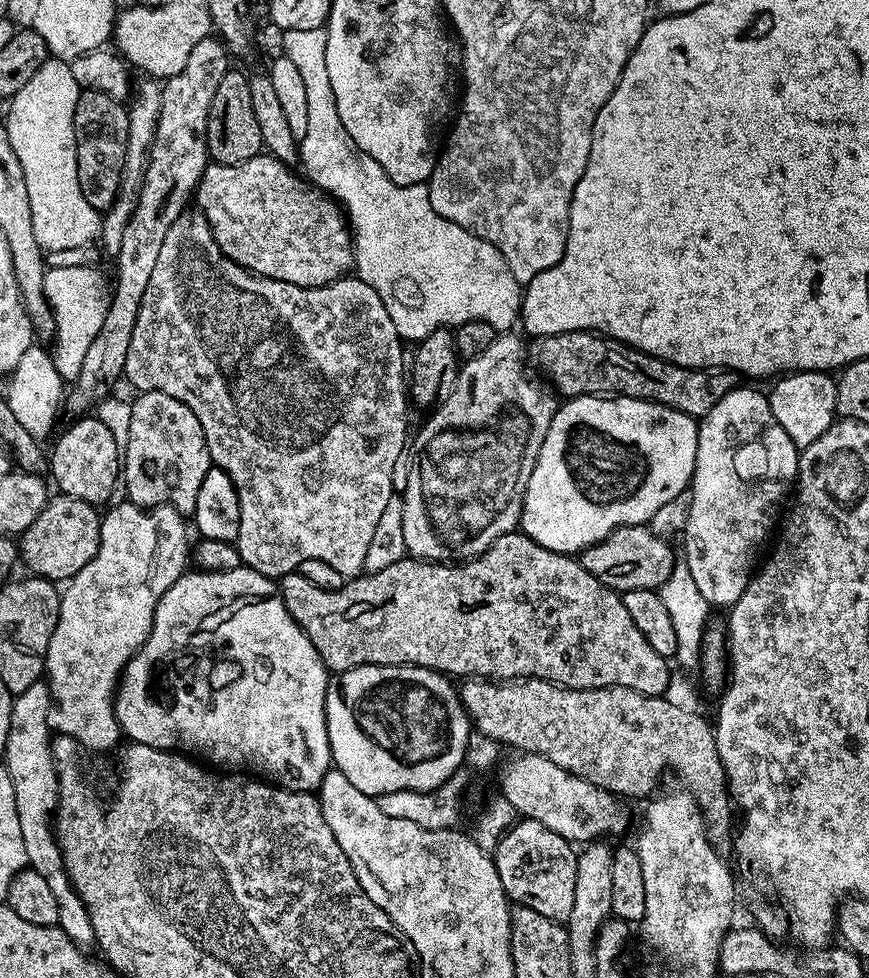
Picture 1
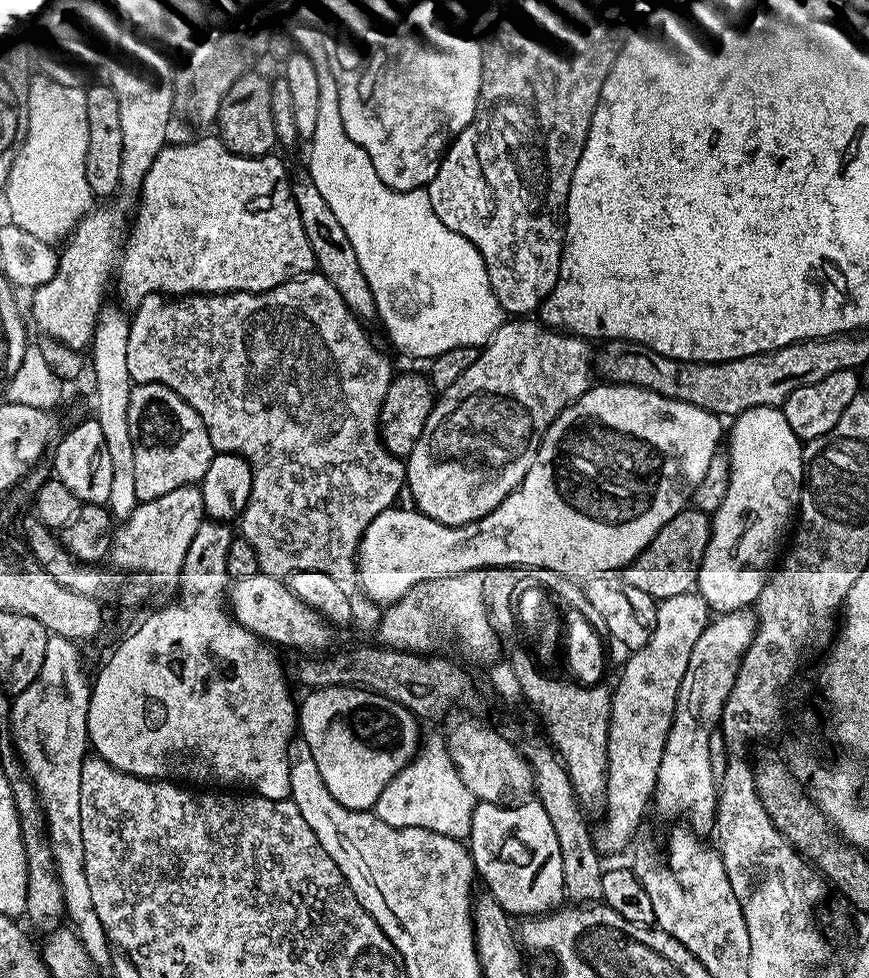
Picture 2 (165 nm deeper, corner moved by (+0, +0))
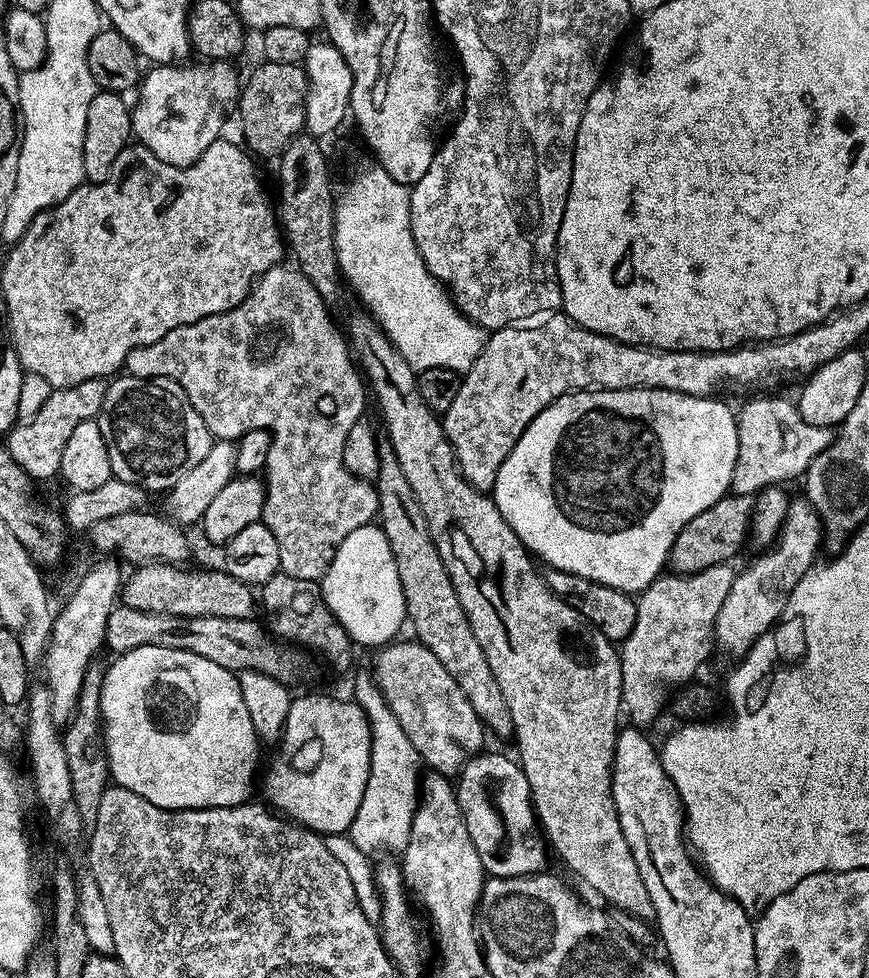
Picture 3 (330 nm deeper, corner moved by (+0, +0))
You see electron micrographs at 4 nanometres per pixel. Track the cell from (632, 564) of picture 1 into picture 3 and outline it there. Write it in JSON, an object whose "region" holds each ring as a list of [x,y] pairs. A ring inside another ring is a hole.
{"region":[[[729,494],[721,498],[717,504],[702,510],[674,538],[674,546],[668,555],[667,567],[675,575],[689,576],[698,574],[710,566],[729,563],[732,555],[749,539],[749,529],[752,527],[754,500],[751,496]]]}

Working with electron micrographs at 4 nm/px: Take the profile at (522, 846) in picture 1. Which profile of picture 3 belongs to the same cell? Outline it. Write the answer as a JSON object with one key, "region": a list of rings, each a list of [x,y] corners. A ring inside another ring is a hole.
{"region":[[[488,751],[473,756],[460,769],[454,784],[456,801],[462,810],[470,842],[474,842],[474,850],[478,850],[478,858],[482,858],[482,866],[489,877],[543,873],[546,844],[538,831],[526,774],[513,757],[511,760],[500,752]]]}

